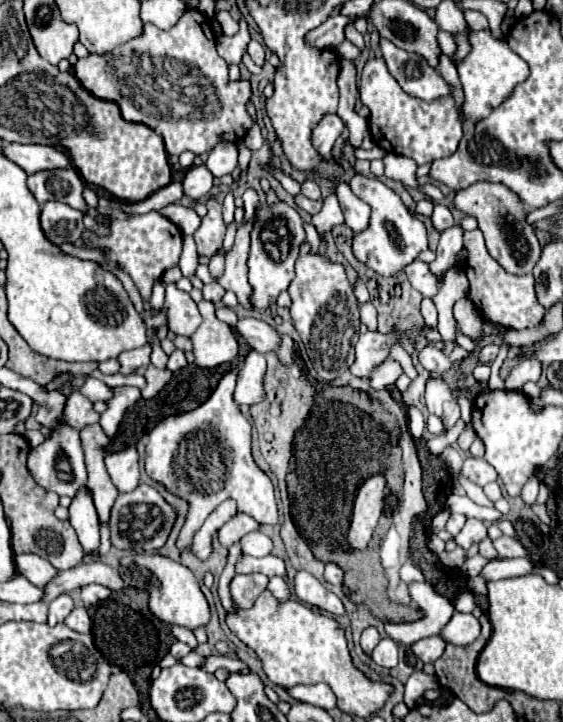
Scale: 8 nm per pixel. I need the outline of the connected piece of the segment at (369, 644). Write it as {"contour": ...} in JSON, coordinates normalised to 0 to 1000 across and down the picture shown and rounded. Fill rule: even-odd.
{"contour":[[[655,867],[655,870],[648,870],[645,878],[641,878],[641,898],[645,898],[652,906],[659,906],[659,900],[670,895],[673,886],[677,886],[677,881],[673,881],[670,870]]]}

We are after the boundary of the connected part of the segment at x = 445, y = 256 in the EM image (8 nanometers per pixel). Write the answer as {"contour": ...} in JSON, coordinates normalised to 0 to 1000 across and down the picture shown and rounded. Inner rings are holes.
{"contour":[[[815,310],[783,321],[783,330],[776,338],[776,357],[773,357],[773,363],[762,366],[762,371],[773,382],[780,382],[783,377],[790,377],[805,368],[812,349],[822,343],[822,341],[815,341],[819,335],[822,335],[822,316]]]}

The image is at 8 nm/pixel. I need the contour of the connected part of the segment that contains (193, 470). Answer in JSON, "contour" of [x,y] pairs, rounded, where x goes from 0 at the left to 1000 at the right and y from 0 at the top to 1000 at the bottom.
{"contour":[[[407,512],[368,557],[339,571],[297,576],[265,598],[258,618],[258,651],[265,662],[325,690],[336,701],[314,745],[318,762],[339,756],[343,742],[368,715],[403,690],[421,695],[421,712],[442,712],[467,726],[496,720],[485,668],[446,632],[446,587],[414,554],[417,529],[421,512]]]}

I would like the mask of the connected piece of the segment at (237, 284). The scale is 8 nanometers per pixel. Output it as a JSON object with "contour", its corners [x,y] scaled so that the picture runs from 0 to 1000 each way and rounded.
{"contour":[[[449,302],[421,313],[414,343],[400,352],[400,366],[403,366],[400,380],[385,388],[400,402],[414,402],[435,427],[446,427],[442,393],[439,393],[439,355],[442,355],[446,319],[449,319]]]}

